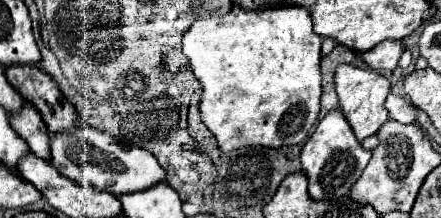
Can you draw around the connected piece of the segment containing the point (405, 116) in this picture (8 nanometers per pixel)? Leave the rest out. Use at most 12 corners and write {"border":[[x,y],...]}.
{"border":[[389,94],[385,108],[401,124],[413,124],[415,108],[401,96]]}

